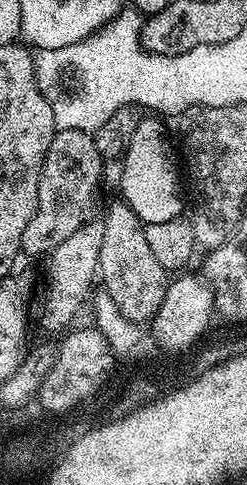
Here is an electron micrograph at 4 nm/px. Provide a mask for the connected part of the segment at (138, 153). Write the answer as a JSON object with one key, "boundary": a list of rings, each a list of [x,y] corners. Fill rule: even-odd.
{"boundary":[[[138,119],[135,130],[129,137],[128,147],[124,149],[121,164],[119,191],[122,192],[120,195],[125,203],[131,206],[131,210],[135,210],[135,214],[144,225],[151,222],[167,222],[182,215],[181,184],[183,188],[179,164],[175,159],[175,148],[174,145],[173,148],[169,145],[164,126],[157,120]]]}

